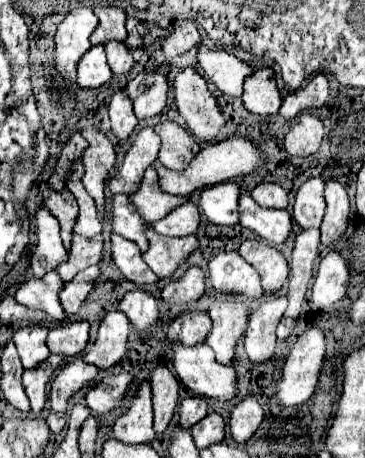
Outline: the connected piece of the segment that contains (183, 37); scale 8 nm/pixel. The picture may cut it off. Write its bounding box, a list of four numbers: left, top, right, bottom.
[161,20,199,58]

